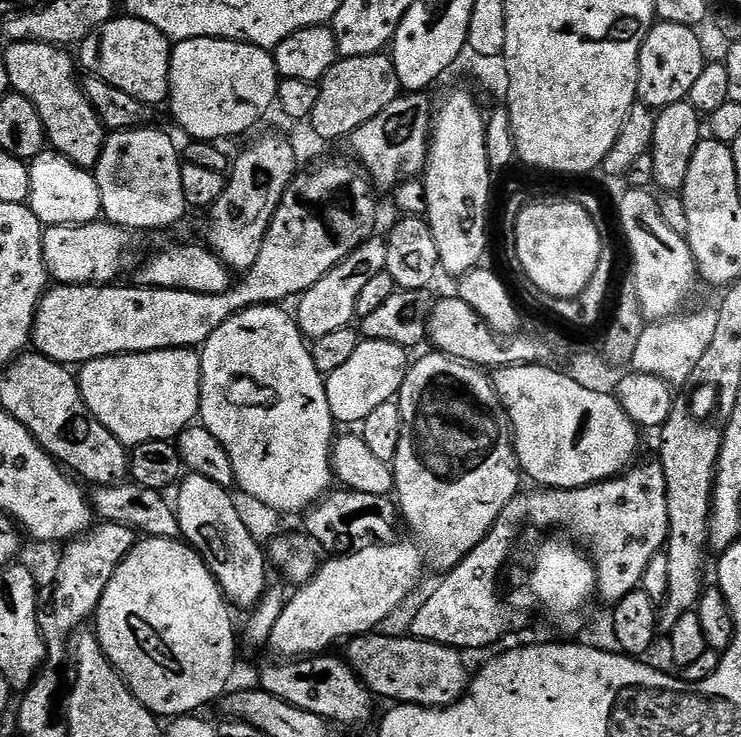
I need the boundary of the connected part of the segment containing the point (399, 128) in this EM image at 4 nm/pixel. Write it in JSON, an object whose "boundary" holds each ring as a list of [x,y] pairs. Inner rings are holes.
{"boundary":[[[401,94],[397,100],[390,102],[390,106],[386,106],[386,110],[382,110],[382,114],[378,114],[378,118],[370,118],[370,122],[352,132],[352,152],[361,160],[359,163],[363,171],[377,189],[395,190],[407,180],[417,179],[428,167],[432,134],[430,117],[434,108],[428,105],[426,97],[424,94]]]}

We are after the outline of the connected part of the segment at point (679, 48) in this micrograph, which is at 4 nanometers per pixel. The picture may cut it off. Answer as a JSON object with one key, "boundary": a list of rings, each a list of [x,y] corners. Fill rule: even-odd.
{"boundary":[[[663,22],[653,24],[640,51],[640,73],[636,91],[639,103],[653,110],[685,103],[704,66],[702,45],[696,28]]]}

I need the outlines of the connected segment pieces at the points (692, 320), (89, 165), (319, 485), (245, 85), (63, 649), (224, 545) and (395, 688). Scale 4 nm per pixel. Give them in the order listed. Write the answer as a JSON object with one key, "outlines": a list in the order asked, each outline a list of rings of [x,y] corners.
{"outlines":[[[[715,307],[704,308],[690,316],[681,314],[673,316],[671,320],[649,323],[642,338],[638,338],[638,347],[634,349],[631,367],[642,374],[662,378],[673,386],[687,385],[690,374],[694,374],[694,366],[702,362],[702,354],[706,354],[710,342],[714,342],[716,327],[718,311]]],[[[32,40],[12,42],[7,46],[9,48],[3,49],[2,55],[6,58],[6,70],[10,70],[12,92],[25,96],[34,110],[38,110],[48,135],[48,144],[79,168],[95,169],[104,149],[106,129],[86,98],[81,77],[76,77],[78,64],[73,53],[71,56],[68,53],[71,51],[63,47],[36,44]]],[[[261,306],[258,308],[247,308],[245,312],[239,312],[237,316],[232,316],[199,349],[200,353],[200,415],[199,423],[226,450],[230,458],[230,466],[234,466],[235,487],[241,488],[248,496],[253,496],[260,504],[265,504],[268,508],[273,508],[276,512],[300,512],[307,513],[314,504],[319,504],[325,496],[329,495],[334,484],[334,473],[332,471],[332,445],[334,437],[338,432],[336,419],[332,416],[330,402],[326,398],[325,377],[320,375],[318,366],[314,366],[312,349],[309,341],[300,332],[291,311],[283,312],[280,306]]],[[[199,36],[198,38],[190,38],[189,40],[179,41],[173,47],[172,57],[170,58],[170,82],[168,83],[168,99],[167,107],[172,107],[172,116],[176,119],[176,124],[185,132],[186,135],[192,136],[196,142],[224,142],[220,140],[228,140],[231,136],[240,136],[243,132],[248,132],[268,111],[277,103],[277,85],[278,73],[276,70],[275,55],[269,49],[259,48],[253,44],[243,44],[242,42],[234,42],[233,40],[223,40],[222,38],[210,38],[209,36]]],[[[100,522],[87,534],[76,537],[67,545],[56,564],[56,581],[52,584],[52,604],[39,609],[36,613],[40,633],[44,635],[46,660],[49,665],[60,668],[64,655],[69,655],[69,641],[85,627],[84,624],[96,615],[96,608],[102,602],[102,594],[114,578],[114,570],[126,558],[126,554],[136,545],[138,536],[132,529],[121,524]]],[[[185,475],[178,485],[180,493],[174,496],[176,517],[180,523],[180,536],[191,544],[206,562],[212,577],[220,583],[224,599],[233,609],[251,610],[259,604],[270,587],[270,564],[262,544],[252,538],[246,521],[240,517],[232,492],[218,486],[210,478]]],[[[365,634],[353,636],[343,645],[343,659],[356,671],[356,677],[372,691],[373,697],[396,704],[417,704],[423,708],[448,708],[464,697],[470,671],[455,648],[405,636]]]]}

